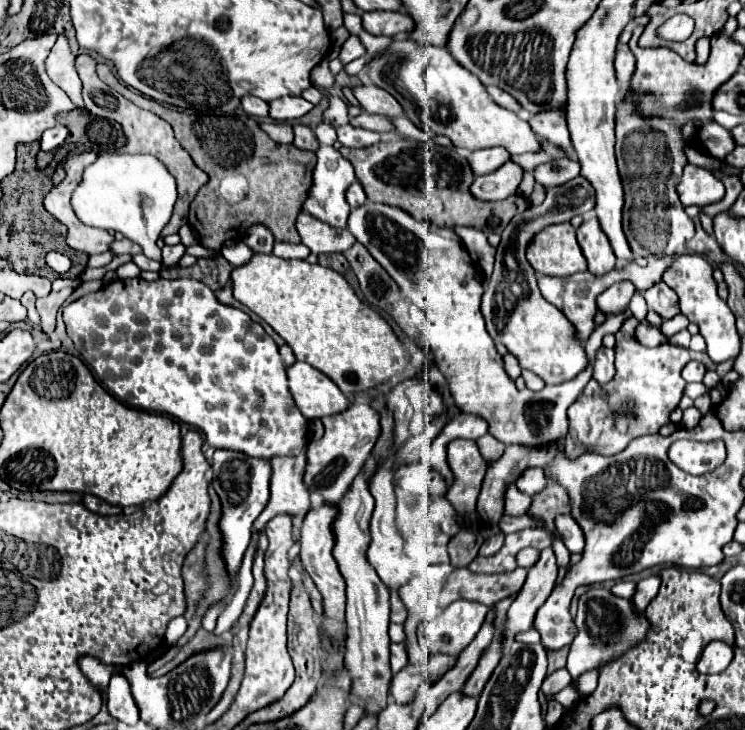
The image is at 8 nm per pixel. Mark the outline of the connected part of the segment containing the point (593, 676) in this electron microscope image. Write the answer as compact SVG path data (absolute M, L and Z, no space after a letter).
M591 670L591 674L583 674L583 678L579 678L579 694L581 696L589 696L593 690L595 690L595 686L597 686L597 676L599 676L599 672L597 670Z

